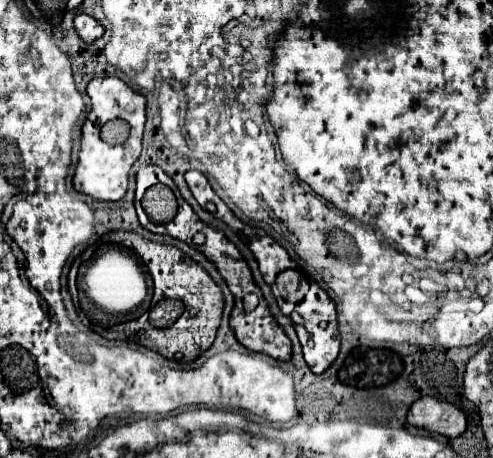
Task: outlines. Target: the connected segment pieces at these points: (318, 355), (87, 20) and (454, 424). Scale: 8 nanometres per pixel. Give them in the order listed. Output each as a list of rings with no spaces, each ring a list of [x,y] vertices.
[[[318,291],[316,295],[306,295],[306,299],[296,307],[296,311],[300,313],[300,317],[304,319],[304,323],[294,325],[298,339],[302,343],[302,351],[304,351],[304,359],[310,367],[312,373],[320,375],[328,369],[328,365],[336,359],[338,351],[340,351],[340,341],[336,341],[338,337],[338,323],[336,323],[336,305],[332,299],[328,299],[328,295],[324,291]]]
[[[78,13],[74,17],[74,27],[76,27],[76,33],[78,37],[84,41],[84,43],[94,43],[96,39],[100,39],[104,35],[104,27],[94,19],[94,17],[88,17],[84,13]]]
[[[420,397],[408,409],[408,423],[452,439],[464,433],[466,415],[452,403],[444,403],[434,397]]]

